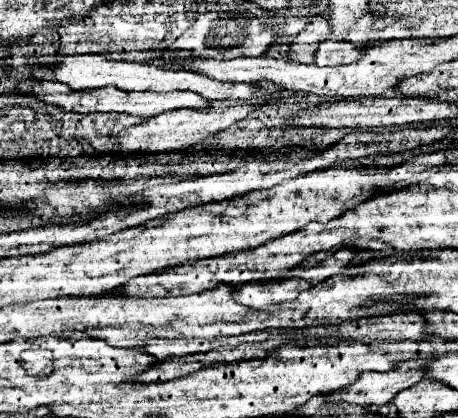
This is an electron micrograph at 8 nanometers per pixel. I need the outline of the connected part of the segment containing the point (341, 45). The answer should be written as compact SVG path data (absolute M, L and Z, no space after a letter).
M325 41L319 45L315 63L317 65L347 65L361 59L365 47L355 47L347 41Z

